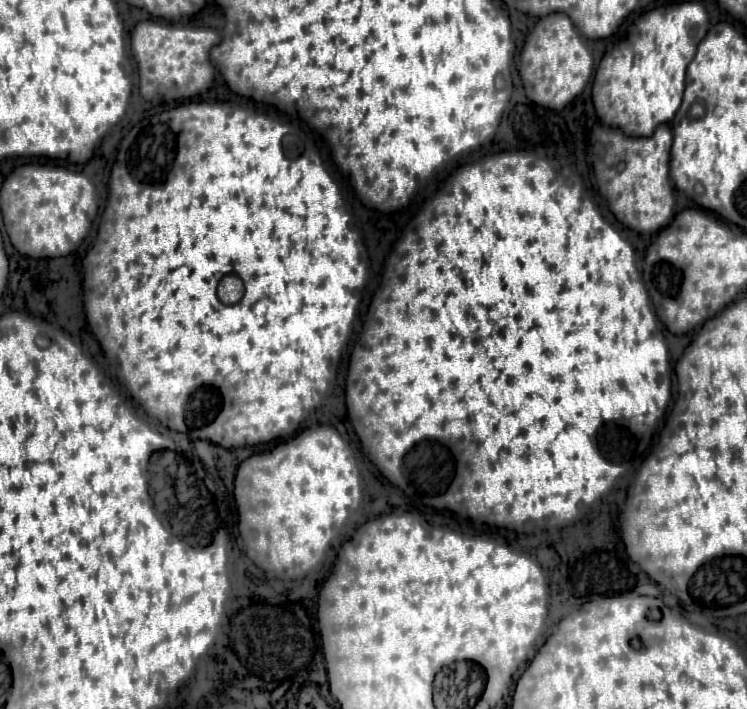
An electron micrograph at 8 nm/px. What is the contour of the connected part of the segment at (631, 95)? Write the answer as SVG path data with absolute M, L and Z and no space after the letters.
M697 2L669 4L645 12L629 28L627 38L601 60L601 88L599 68L595 72L591 94L599 120L631 138L651 136L659 124L671 122L683 100L687 66L695 56L695 46L705 36L701 26L707 26L707 12Z

